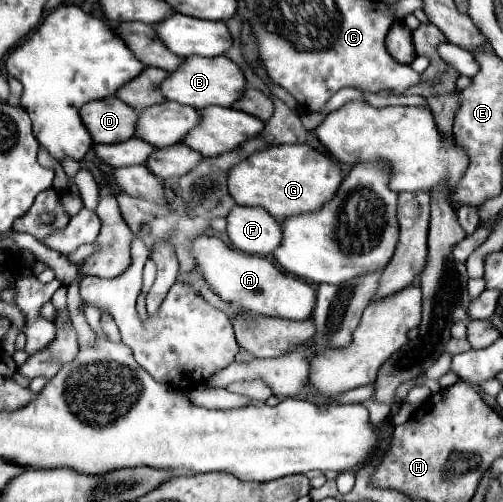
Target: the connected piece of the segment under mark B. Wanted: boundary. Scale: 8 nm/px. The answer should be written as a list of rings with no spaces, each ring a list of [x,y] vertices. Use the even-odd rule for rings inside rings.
[[[191,55],[185,59],[181,69],[171,73],[161,83],[161,91],[169,101],[177,101],[181,105],[191,105],[195,109],[205,109],[211,105],[231,107],[243,95],[245,85],[247,85],[247,79],[245,79],[243,71],[229,57],[225,57],[225,55],[223,57]]]

